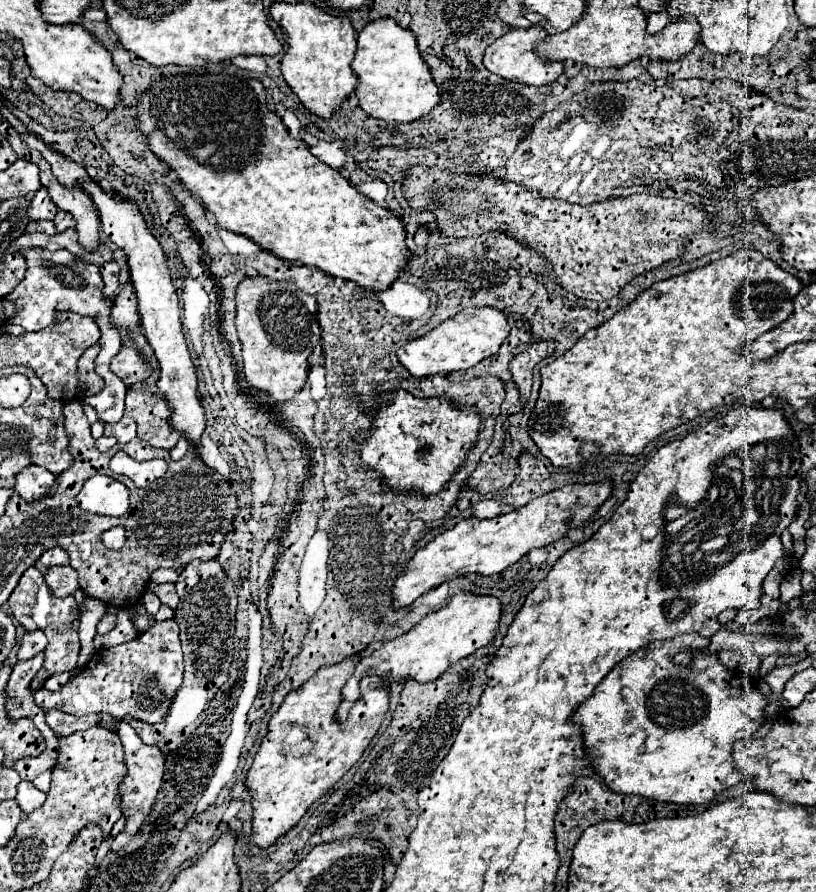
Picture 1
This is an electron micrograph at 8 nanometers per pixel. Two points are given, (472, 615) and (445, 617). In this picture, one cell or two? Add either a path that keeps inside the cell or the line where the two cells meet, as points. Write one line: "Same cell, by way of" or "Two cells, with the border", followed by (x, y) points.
Same cell, by way of (460, 613)

